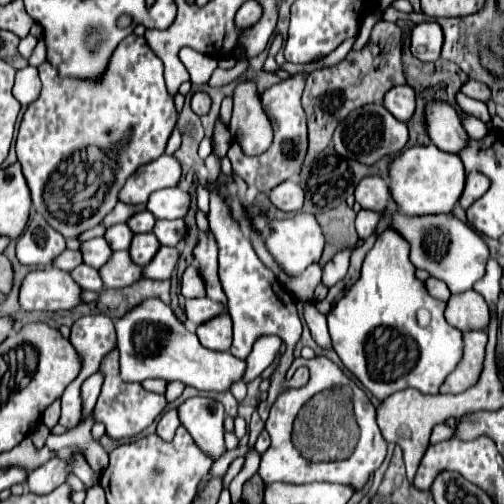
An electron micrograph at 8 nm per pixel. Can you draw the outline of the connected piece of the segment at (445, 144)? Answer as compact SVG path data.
M430 102L426 106L426 120L428 120L428 134L432 142L452 154L460 154L464 146L468 146L468 132L464 130L458 114L444 102Z

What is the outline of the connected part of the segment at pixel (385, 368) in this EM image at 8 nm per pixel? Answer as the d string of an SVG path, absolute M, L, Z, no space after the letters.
M388 226L378 236L374 248L366 254L358 282L328 312L332 346L340 356L342 364L378 400L384 400L404 388L416 388L424 394L438 394L440 386L444 384L444 378L460 364L464 354L464 336L460 330L446 322L444 310L446 302L430 296L426 284L416 278L416 268L410 262L408 242L394 228Z

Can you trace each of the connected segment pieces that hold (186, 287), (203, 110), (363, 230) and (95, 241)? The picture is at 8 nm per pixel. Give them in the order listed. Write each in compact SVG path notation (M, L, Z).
M190 264L182 276L182 294L184 298L204 298L206 282L196 264Z
M196 92L192 96L192 110L198 114L198 116L206 116L210 112L210 106L212 106L212 100L208 94L204 92Z
M360 210L358 212L358 216L356 216L356 232L358 232L360 240L366 240L374 232L378 220L380 220L380 214L376 214L372 210Z
M92 238L88 242L82 244L82 254L84 254L84 262L94 266L94 268L102 268L110 256L112 256L112 248L104 238Z

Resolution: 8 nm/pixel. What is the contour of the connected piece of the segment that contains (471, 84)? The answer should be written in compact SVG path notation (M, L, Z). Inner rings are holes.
M468 80L466 86L462 86L462 92L474 100L480 100L480 102L488 102L492 100L492 92L486 84L482 82L476 82L476 80Z

